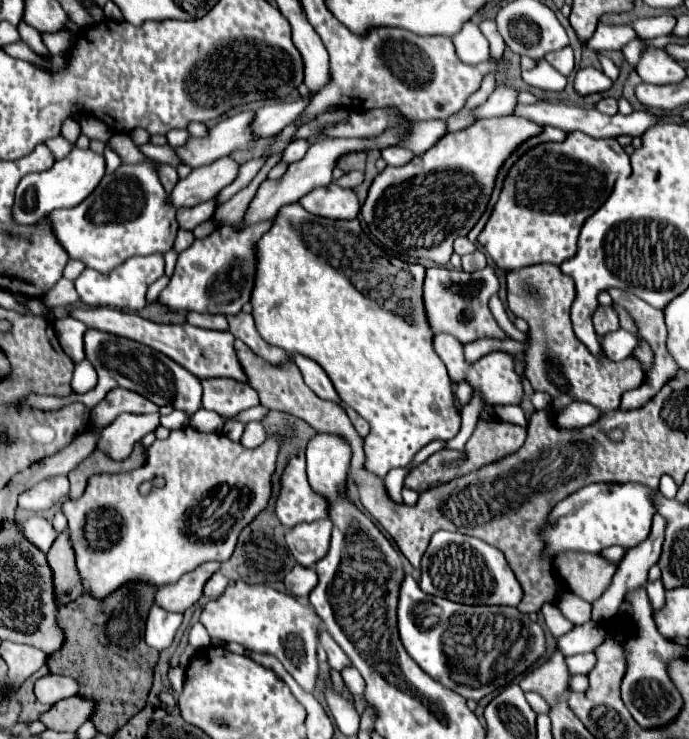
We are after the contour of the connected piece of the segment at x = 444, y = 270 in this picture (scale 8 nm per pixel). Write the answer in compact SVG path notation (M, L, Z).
M450 265L426 269L424 307L430 329L434 331L434 335L450 333L458 337L462 345L484 337L502 339L502 341L508 339L508 335L502 331L502 327L488 309L488 299L496 293L498 293L498 277L494 275L492 267L484 267L482 271L474 271L474 273L466 273Z

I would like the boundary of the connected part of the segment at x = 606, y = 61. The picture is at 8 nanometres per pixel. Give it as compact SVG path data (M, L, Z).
M598 53L598 59L600 59L600 65L602 65L602 71L610 77L610 79L616 79L618 77L618 67L614 65L614 61L602 53Z

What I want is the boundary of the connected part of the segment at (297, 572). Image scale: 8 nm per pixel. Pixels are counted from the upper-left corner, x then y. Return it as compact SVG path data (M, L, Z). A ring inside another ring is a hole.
M296 565L282 581L284 581L288 593L292 593L298 599L306 599L308 593L316 587L318 577L316 577L314 569L306 569L302 565Z

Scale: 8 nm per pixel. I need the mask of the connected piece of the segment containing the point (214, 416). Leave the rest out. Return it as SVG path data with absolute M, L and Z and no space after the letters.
M200 409L192 421L190 421L190 427L194 427L196 431L206 431L206 433L220 433L222 427L224 427L224 421L218 413L214 411L206 411L206 409Z

